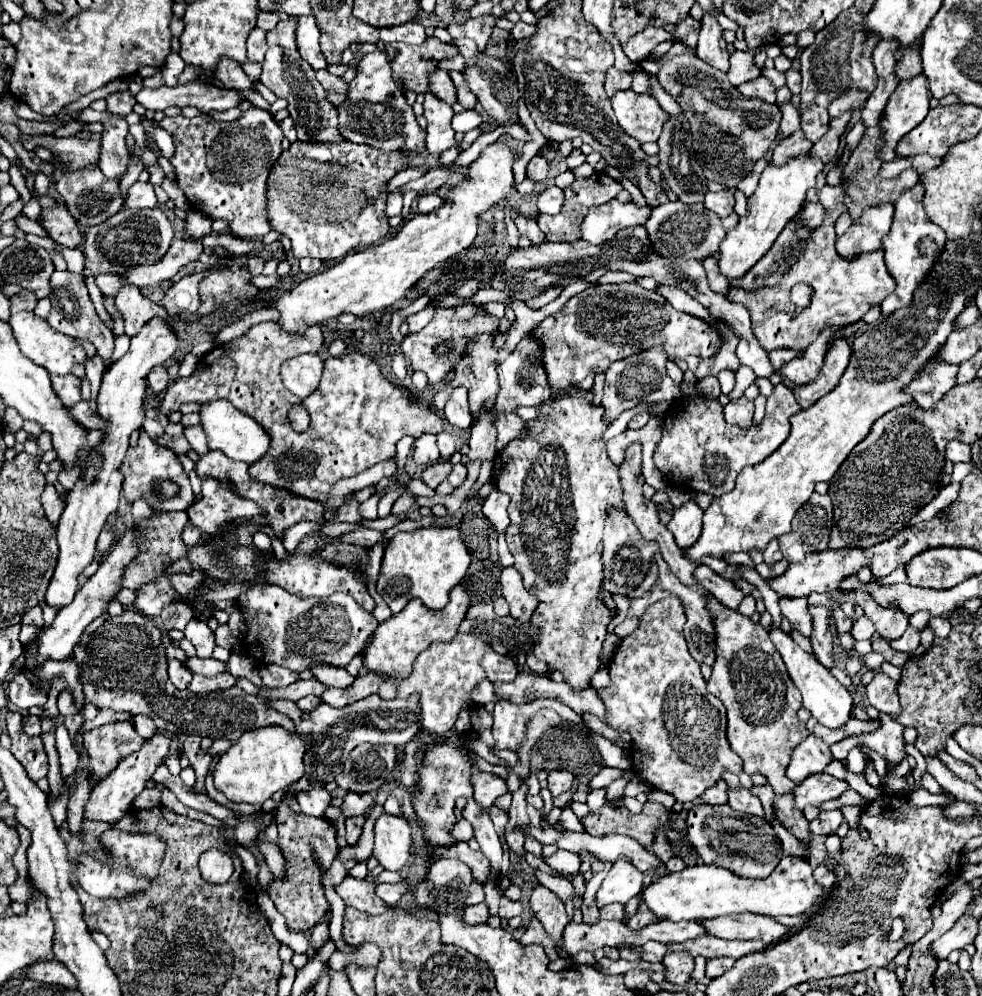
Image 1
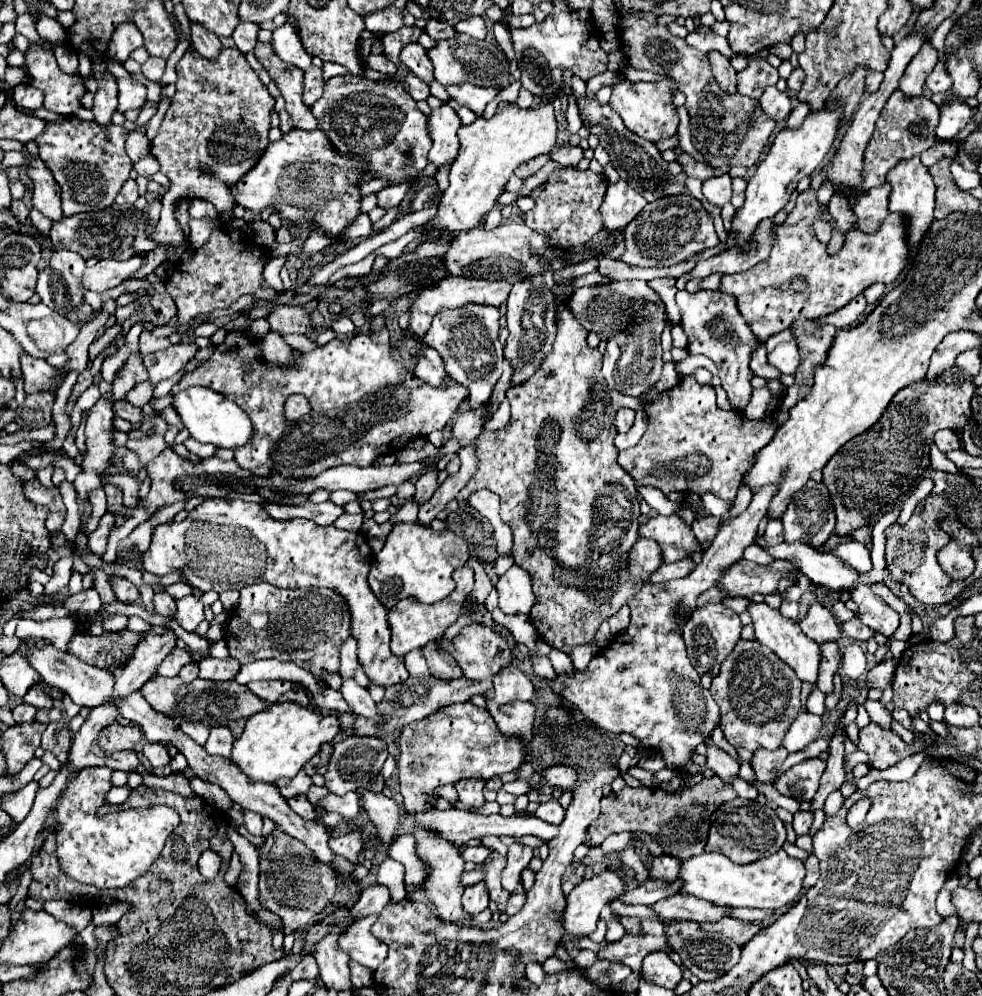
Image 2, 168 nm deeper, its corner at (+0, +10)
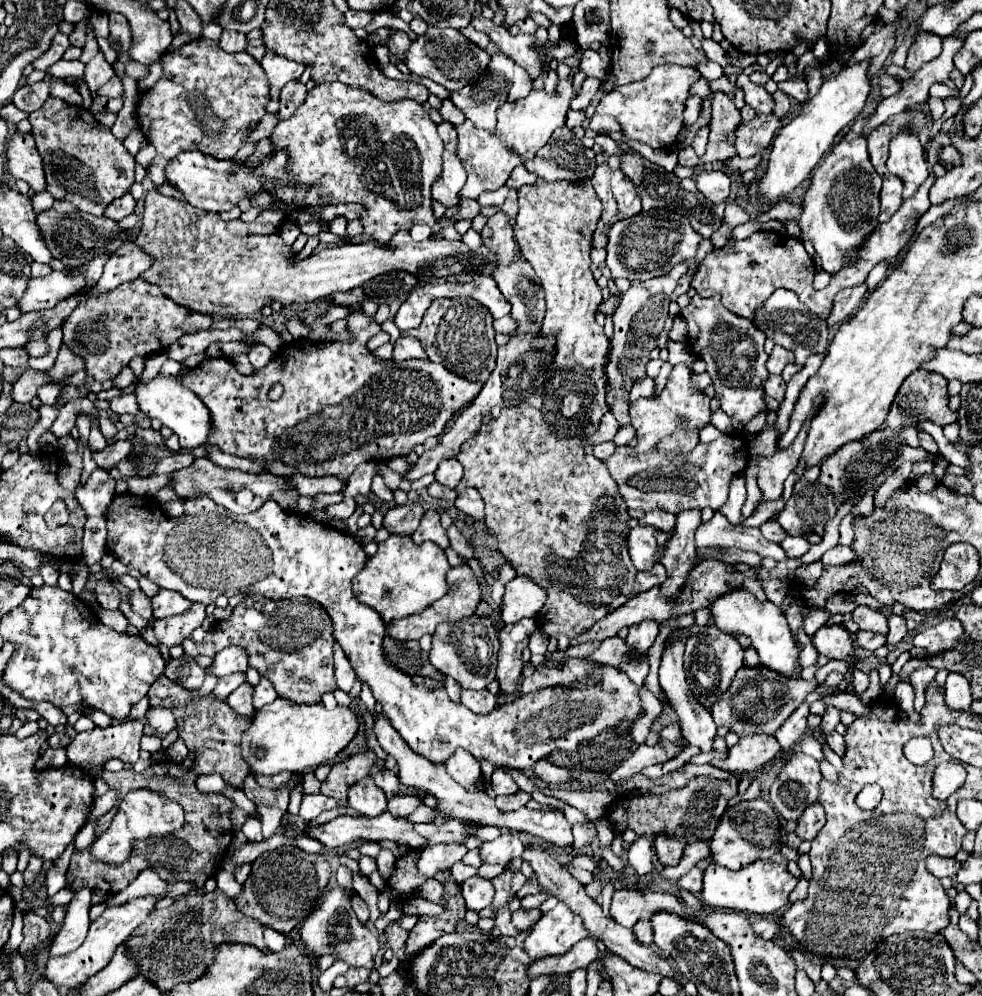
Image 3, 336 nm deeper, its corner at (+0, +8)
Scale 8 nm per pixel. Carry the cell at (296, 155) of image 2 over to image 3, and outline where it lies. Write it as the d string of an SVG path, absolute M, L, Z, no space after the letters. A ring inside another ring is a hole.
M182 152L182 154L174 156L174 160L168 160L164 174L166 174L168 184L184 196L184 202L188 202L190 206L196 206L200 210L206 210L206 212L224 212L224 210L236 206L248 194L260 192L262 190L260 176L266 176L268 182L274 182L274 180L286 182L288 180L284 152L276 152L276 154L262 158L260 164L252 172L248 172L244 168L244 164L236 166L232 160L214 160L212 156L206 156L202 152ZM230 168L236 168L236 174L228 174Z

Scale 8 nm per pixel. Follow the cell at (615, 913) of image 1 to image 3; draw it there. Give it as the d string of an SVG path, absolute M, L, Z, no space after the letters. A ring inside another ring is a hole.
M710 856L704 858L704 860L700 860L688 874L684 874L684 876L678 880L678 886L680 886L682 890L692 892L692 894L700 894L700 890L702 890L702 876L704 876L704 870L708 868L710 862L714 862Z

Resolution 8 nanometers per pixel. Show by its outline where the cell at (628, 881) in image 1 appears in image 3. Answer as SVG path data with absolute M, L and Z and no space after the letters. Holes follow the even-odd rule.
M558 904L532 926L530 934L524 938L524 952L532 960L562 956L584 938L586 930L582 918L572 914L566 904Z

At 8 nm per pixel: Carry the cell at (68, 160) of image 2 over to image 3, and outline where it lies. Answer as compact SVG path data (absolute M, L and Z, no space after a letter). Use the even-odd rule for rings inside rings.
M50 96L42 108L28 116L36 148L44 160L46 190L58 198L68 200L76 208L102 216L106 206L128 192L134 182L134 156L124 144L102 126L86 108L66 104Z

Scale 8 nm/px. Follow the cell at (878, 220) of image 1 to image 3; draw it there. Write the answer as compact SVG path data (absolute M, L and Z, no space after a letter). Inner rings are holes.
M888 176L882 184L882 192L880 192L880 204L882 204L882 212L894 214L900 204L902 204L902 180L898 180L896 176Z

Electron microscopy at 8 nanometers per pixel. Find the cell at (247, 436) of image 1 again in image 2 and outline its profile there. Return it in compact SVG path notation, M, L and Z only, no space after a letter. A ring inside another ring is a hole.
M188 388L174 396L176 412L180 414L184 426L190 430L190 436L198 442L210 442L218 448L240 448L250 442L254 436L254 426L248 414L236 404L230 402L224 394L218 394L210 388Z

